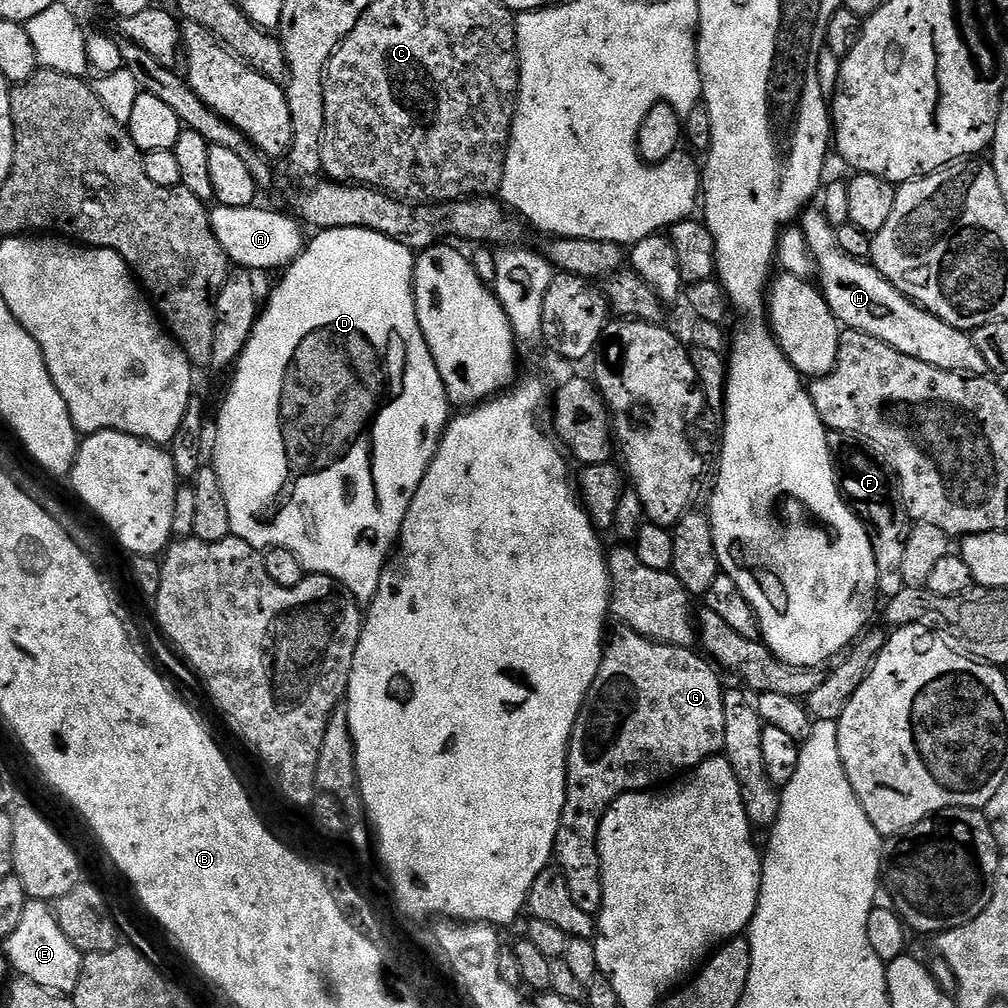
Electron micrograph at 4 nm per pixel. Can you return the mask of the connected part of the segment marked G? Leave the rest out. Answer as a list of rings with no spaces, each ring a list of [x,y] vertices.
[[[620,626],[617,629],[613,636],[611,633],[607,637],[600,669],[574,722],[568,743],[566,806],[562,806],[554,853],[555,863],[562,874],[566,874],[575,904],[591,916],[596,916],[602,906],[604,891],[598,837],[600,823],[608,808],[628,792],[655,789],[663,780],[679,772],[687,773],[711,756],[721,755],[726,742],[726,710],[722,710],[726,688],[720,685],[721,673],[692,648],[676,648],[673,644],[651,640],[633,628]]]

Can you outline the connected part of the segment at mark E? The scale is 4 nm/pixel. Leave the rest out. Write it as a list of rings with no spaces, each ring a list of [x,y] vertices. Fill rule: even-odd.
[[[30,898],[26,902],[26,911],[22,913],[22,923],[8,940],[3,941],[2,948],[9,965],[19,975],[38,982],[38,986],[50,986],[69,994],[76,991],[82,954],[72,945],[70,938],[62,934],[62,926],[58,926],[53,905],[49,901]]]

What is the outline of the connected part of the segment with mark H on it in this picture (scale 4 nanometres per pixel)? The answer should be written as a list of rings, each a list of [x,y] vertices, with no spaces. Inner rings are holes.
[[[805,211],[802,216],[806,242],[810,242],[810,250],[816,259],[819,287],[830,310],[845,329],[876,336],[894,346],[894,350],[910,354],[910,358],[918,358],[918,362],[938,366],[938,370],[970,376],[982,376],[988,372],[986,358],[978,354],[978,346],[974,346],[971,335],[965,329],[942,322],[909,296],[903,296],[868,260],[855,260],[845,254],[842,246],[838,246],[836,229],[825,218],[823,211],[812,211]]]

